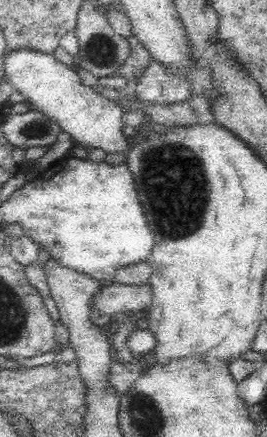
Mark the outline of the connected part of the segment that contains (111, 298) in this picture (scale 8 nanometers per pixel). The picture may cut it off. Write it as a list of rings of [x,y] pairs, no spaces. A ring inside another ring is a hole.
[[[112,281],[101,287],[98,294],[91,299],[104,318],[118,311],[144,311],[150,307],[153,290],[150,282],[140,284],[122,284]]]

